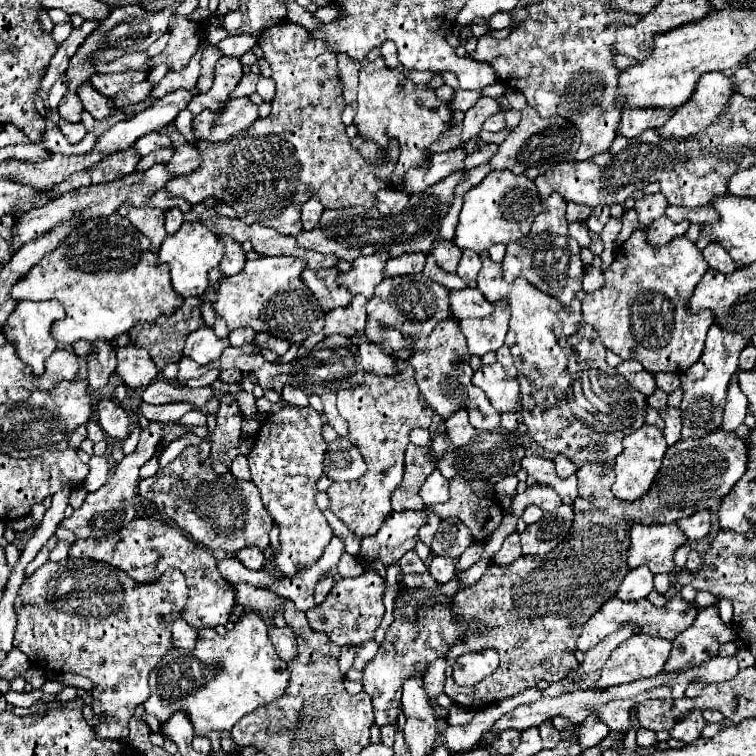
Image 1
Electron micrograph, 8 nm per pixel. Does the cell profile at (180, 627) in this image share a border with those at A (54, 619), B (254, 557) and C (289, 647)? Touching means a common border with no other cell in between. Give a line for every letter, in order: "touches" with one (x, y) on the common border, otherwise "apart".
A: touches (171, 632)
B: apart
C: apart

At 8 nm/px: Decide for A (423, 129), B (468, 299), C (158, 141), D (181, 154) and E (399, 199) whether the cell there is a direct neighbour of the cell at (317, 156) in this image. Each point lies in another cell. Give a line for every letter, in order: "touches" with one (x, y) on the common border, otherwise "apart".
A: touches (389, 174)
B: apart
C: apart
D: touches (197, 168)
E: touches (375, 194)

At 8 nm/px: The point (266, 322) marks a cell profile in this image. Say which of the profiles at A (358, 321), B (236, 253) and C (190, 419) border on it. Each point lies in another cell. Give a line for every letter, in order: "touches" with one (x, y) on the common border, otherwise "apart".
A: touches (324, 320)
B: touches (238, 271)
C: apart

